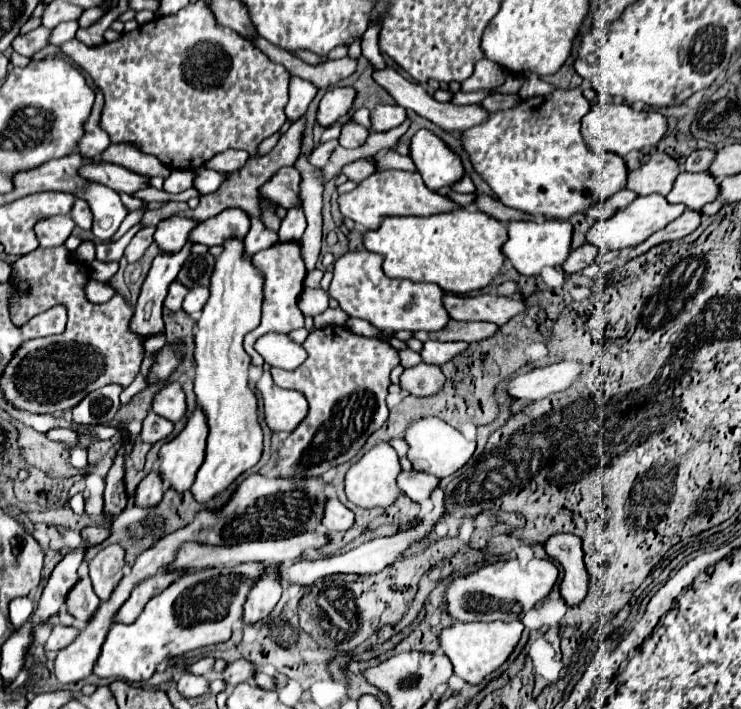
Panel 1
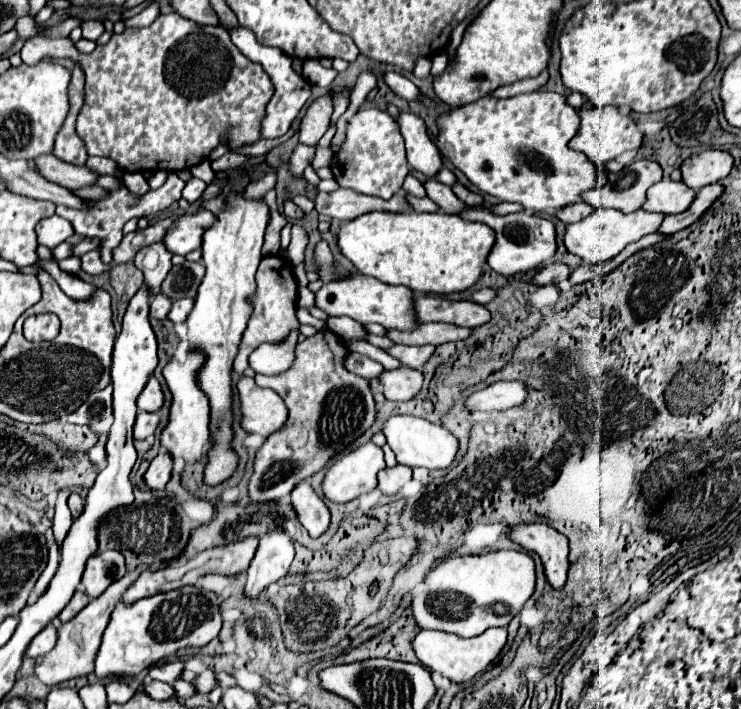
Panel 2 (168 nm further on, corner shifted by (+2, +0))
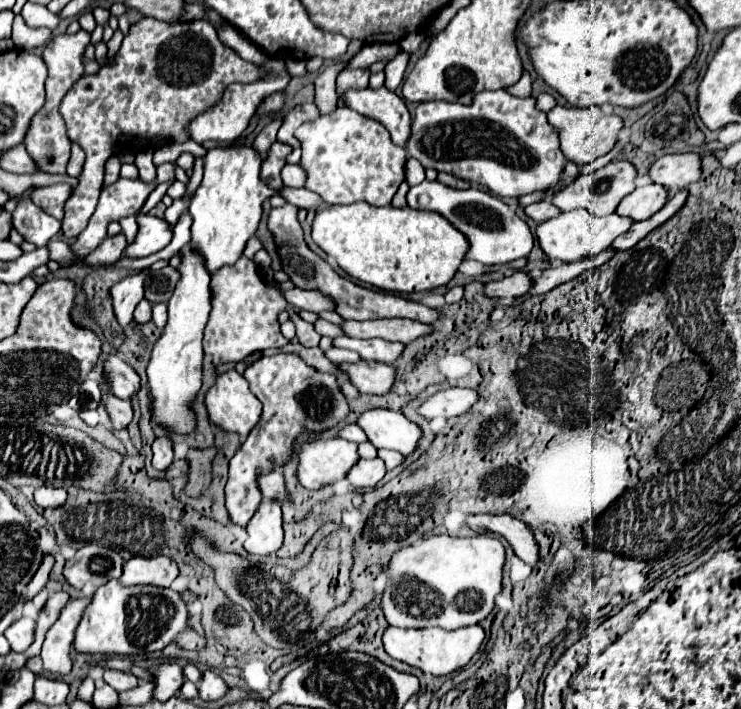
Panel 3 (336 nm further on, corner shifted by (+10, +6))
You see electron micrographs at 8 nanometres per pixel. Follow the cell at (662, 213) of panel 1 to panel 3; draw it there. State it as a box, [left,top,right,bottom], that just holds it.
[537,208,633,262]

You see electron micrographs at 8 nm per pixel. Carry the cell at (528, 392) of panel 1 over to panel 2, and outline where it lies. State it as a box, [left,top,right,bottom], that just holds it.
[465,382,527,412]

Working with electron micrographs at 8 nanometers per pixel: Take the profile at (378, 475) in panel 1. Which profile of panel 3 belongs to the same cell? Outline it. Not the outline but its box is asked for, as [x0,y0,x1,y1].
[299,438,359,490]

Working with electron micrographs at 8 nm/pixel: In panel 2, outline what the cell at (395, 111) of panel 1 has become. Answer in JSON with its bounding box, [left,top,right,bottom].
[331,110,409,200]

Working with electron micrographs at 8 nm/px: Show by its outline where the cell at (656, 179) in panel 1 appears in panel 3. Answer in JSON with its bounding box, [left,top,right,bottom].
[553,160,637,216]

